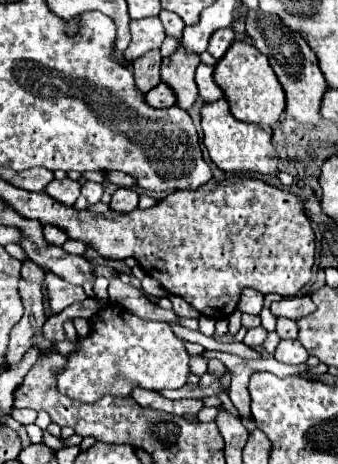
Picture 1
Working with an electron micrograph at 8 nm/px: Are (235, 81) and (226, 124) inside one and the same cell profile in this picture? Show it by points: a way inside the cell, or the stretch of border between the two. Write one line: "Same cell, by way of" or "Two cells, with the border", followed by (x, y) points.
Two cells, with the border (224, 97), (229, 103), (231, 114), (237, 120), (253, 123), (269, 130)

